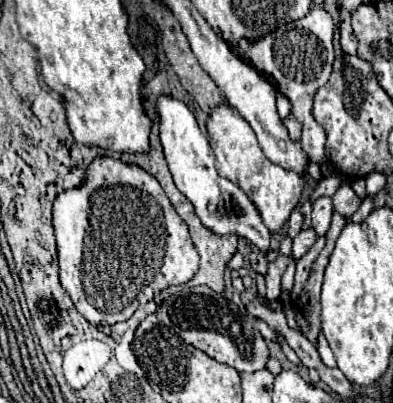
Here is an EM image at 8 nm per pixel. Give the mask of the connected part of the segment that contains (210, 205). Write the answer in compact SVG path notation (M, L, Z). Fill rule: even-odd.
M162 95L158 99L158 113L160 113L160 141L164 147L164 157L168 161L170 173L180 193L186 195L186 199L194 205L194 213L198 215L202 225L218 237L236 235L248 239L260 251L268 251L272 239L268 227L262 223L262 217L252 199L236 183L222 179L216 173L210 143L206 135L202 135L192 111L182 101Z

